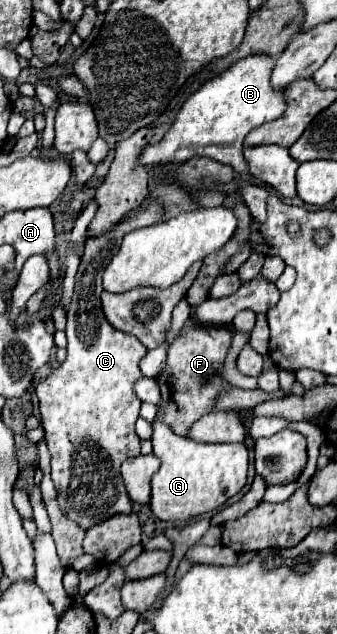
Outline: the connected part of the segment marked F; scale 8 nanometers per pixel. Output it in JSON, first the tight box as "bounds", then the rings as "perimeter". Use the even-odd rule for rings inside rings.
{"bounds":[157,322,231,436],"perimeter":[[[187,322],[169,346],[165,370],[157,378],[163,398],[157,408],[165,414],[165,422],[169,422],[179,436],[185,436],[189,426],[211,410],[221,388],[229,386],[229,382],[221,374],[229,344],[231,332],[227,328],[213,326],[213,330],[201,330],[201,326],[193,326],[193,322]]]}

